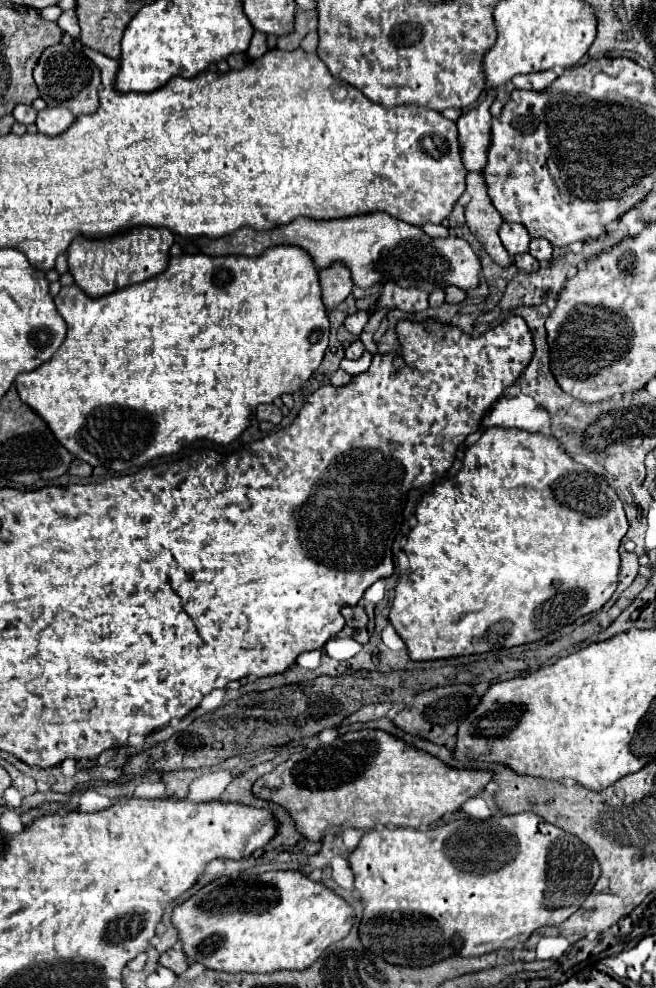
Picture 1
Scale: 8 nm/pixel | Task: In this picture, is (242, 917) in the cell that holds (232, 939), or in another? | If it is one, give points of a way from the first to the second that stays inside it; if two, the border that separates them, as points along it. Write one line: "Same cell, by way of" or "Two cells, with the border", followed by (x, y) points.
Same cell, by way of (239, 928)

